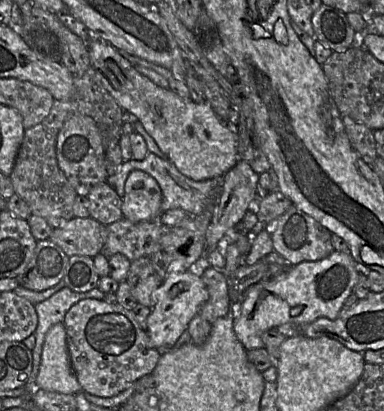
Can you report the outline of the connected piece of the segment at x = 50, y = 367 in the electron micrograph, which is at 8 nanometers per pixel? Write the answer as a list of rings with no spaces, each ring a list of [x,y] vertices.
[[[63,323],[54,325],[43,343],[36,389],[76,395],[82,388],[72,369]]]

